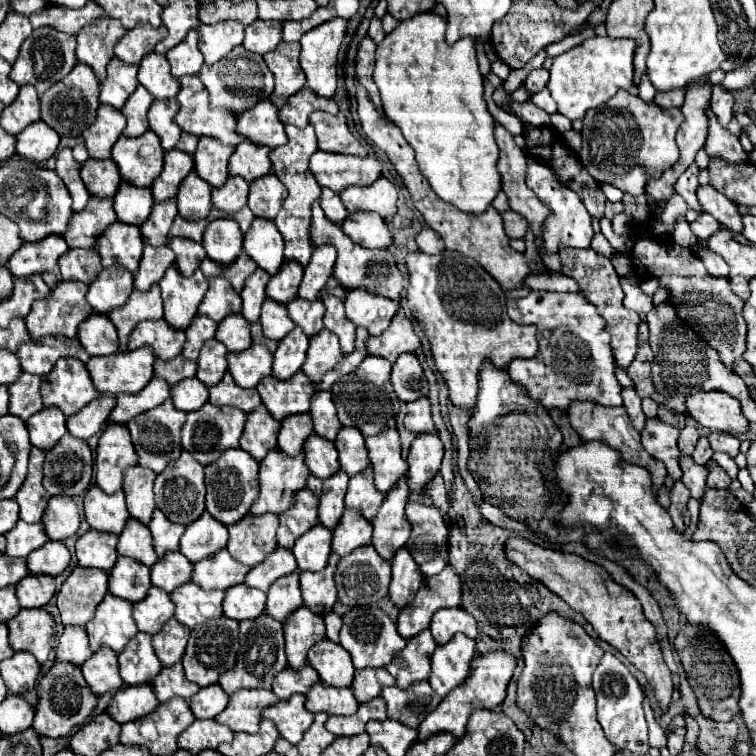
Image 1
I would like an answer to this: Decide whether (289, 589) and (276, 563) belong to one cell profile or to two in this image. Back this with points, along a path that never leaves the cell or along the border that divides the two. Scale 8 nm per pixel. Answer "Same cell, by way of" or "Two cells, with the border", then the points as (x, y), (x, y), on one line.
Two cells, with the border (267, 594), (270, 585), (273, 585), (274, 581), (277, 581), (278, 579), (280, 579), (280, 577), (290, 576), (292, 573), (299, 571)

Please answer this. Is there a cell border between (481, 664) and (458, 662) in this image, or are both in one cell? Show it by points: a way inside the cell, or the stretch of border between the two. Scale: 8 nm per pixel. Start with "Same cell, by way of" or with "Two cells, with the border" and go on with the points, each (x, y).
Two cells, with the border (442, 698), (447, 697), (452, 689), (458, 688), (458, 685), (462, 685), (464, 681), (467, 681), (472, 659), (477, 654)

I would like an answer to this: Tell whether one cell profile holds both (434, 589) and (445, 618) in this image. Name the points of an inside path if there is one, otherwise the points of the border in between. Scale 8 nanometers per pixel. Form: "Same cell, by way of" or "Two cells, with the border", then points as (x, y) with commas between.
Two cells, with the border (429, 630), (434, 613), (437, 613), (440, 609), (461, 606)

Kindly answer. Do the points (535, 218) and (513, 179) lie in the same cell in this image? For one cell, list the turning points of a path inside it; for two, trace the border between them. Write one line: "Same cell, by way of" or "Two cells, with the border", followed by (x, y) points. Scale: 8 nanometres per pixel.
Same cell, by way of (516, 202)

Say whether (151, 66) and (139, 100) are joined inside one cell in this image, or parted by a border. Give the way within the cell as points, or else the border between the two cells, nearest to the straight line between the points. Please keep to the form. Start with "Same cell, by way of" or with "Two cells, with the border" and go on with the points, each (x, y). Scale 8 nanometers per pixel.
Two cells, with the border (139, 84), (143, 85), (143, 88), (146, 88), (147, 92), (150, 92), (150, 95), (154, 97), (155, 100)

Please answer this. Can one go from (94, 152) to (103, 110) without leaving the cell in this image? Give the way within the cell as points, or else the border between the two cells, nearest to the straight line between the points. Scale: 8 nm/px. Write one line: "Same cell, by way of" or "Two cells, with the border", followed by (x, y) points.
Same cell, by way of (111, 129)

